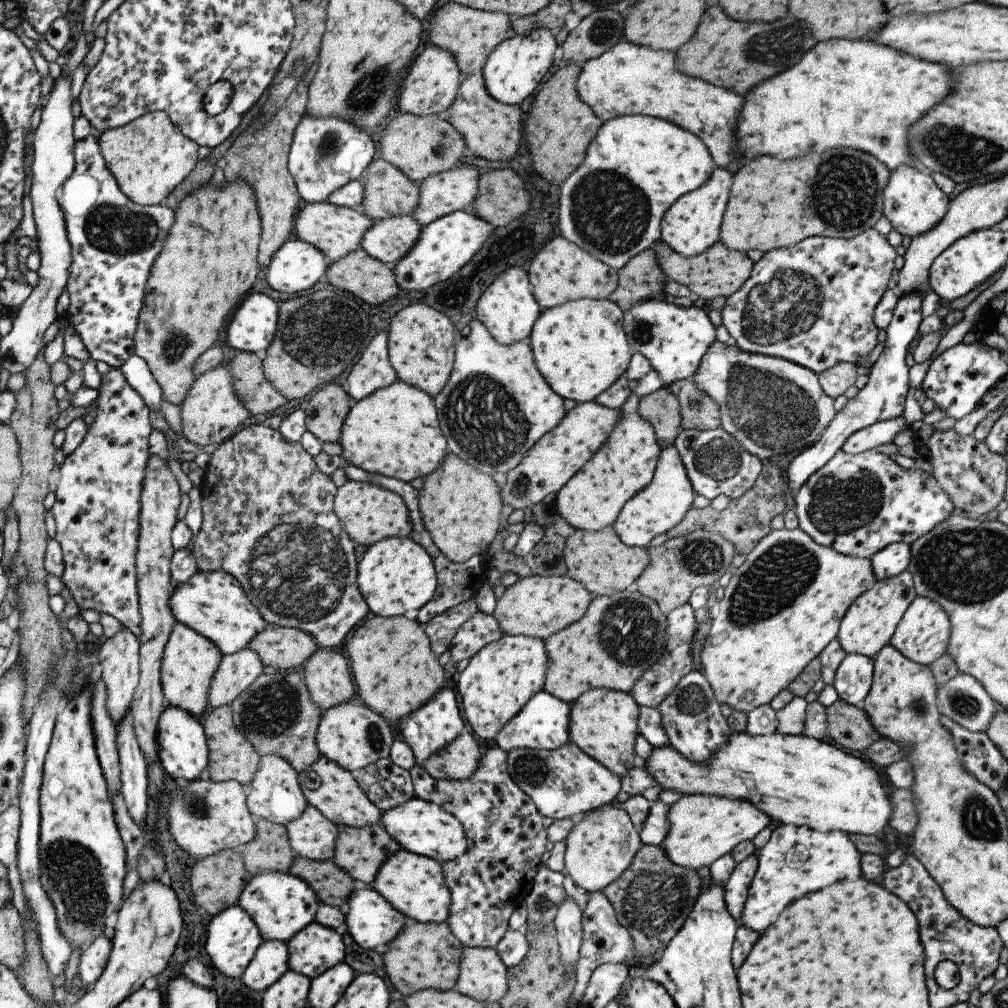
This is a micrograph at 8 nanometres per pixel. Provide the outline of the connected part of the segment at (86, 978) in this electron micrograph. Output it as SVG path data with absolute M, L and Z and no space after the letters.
M97 936L89 946L81 950L76 974L84 989L90 988L103 972L110 953L110 943L110 939Z

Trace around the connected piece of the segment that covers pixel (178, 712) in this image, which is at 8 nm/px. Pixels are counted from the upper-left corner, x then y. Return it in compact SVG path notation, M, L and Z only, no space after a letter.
M167 704L157 721L156 743L157 759L169 776L174 780L179 778L188 781L199 779L199 773L206 767L208 759L206 736L201 718L194 717L191 713L186 713L176 706Z

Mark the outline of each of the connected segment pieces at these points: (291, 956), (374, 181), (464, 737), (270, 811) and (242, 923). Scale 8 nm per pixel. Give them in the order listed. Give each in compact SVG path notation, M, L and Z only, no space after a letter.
M311 922L286 942L288 969L308 979L344 962L344 944L334 929Z
M374 157L368 164L367 174L361 178L361 213L378 221L392 216L409 215L418 199L418 184L410 181L398 168L383 159Z
M463 732L449 744L428 756L419 767L431 778L461 780L469 778L477 768L481 748L469 732Z
M277 755L260 756L250 783L243 786L245 804L254 819L264 818L265 820L284 825L290 820L295 820L295 818L301 816L307 804L305 797L301 794L296 774L284 758Z
M233 905L218 912L210 918L205 918L205 930L203 935L203 948L207 954L207 960L219 970L223 976L240 978L241 973L253 958L254 952L262 943L259 931L249 915L239 906Z

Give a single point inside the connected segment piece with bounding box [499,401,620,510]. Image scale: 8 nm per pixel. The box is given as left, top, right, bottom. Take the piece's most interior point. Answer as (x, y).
(551, 461)

